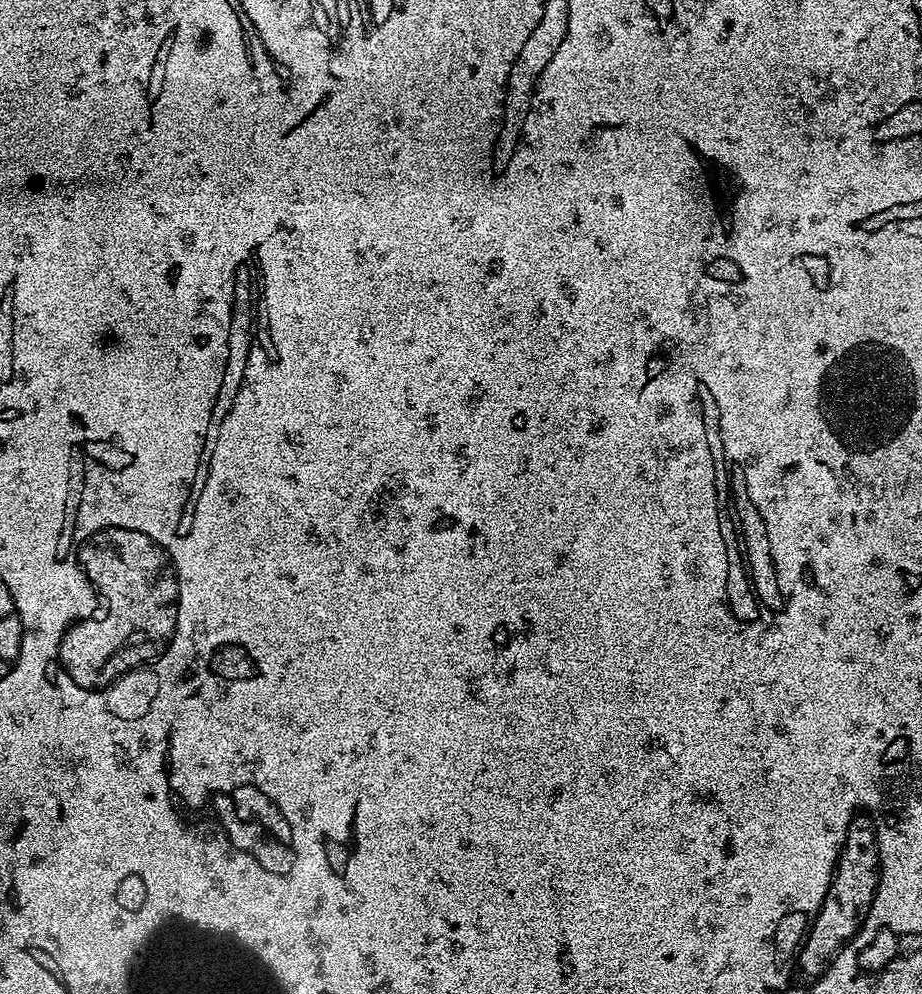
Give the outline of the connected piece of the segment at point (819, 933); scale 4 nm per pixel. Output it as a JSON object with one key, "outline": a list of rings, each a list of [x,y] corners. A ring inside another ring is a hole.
{"outline":[[[866,814],[853,816],[846,838],[840,846],[840,857],[832,870],[832,880],[828,892],[820,904],[820,912],[812,921],[798,952],[800,972],[807,978],[825,975],[829,971],[832,958],[859,932],[868,917],[870,906],[880,885],[880,855],[876,845],[876,827]]]}

